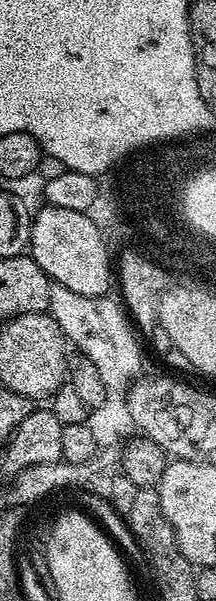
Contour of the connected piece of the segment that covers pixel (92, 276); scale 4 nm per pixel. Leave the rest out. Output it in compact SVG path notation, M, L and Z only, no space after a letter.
M42 206L36 209L33 216L33 229L29 239L28 251L33 261L55 284L75 290L75 294L84 296L104 296L110 290L111 276L103 270L103 253L95 242L95 234L85 216L63 214L60 209L45 210Z

